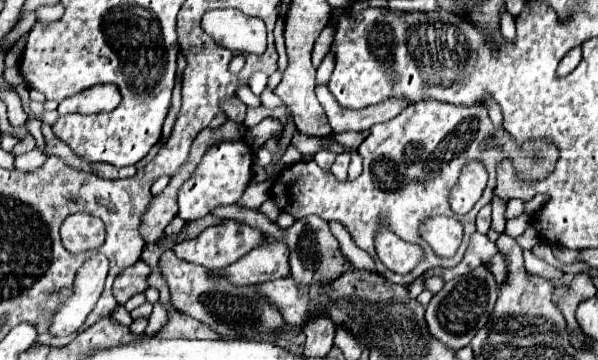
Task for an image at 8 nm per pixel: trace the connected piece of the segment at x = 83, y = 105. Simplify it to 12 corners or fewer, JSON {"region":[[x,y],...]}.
{"region":[[96,85],[58,105],[58,113],[112,111],[116,85]]}

